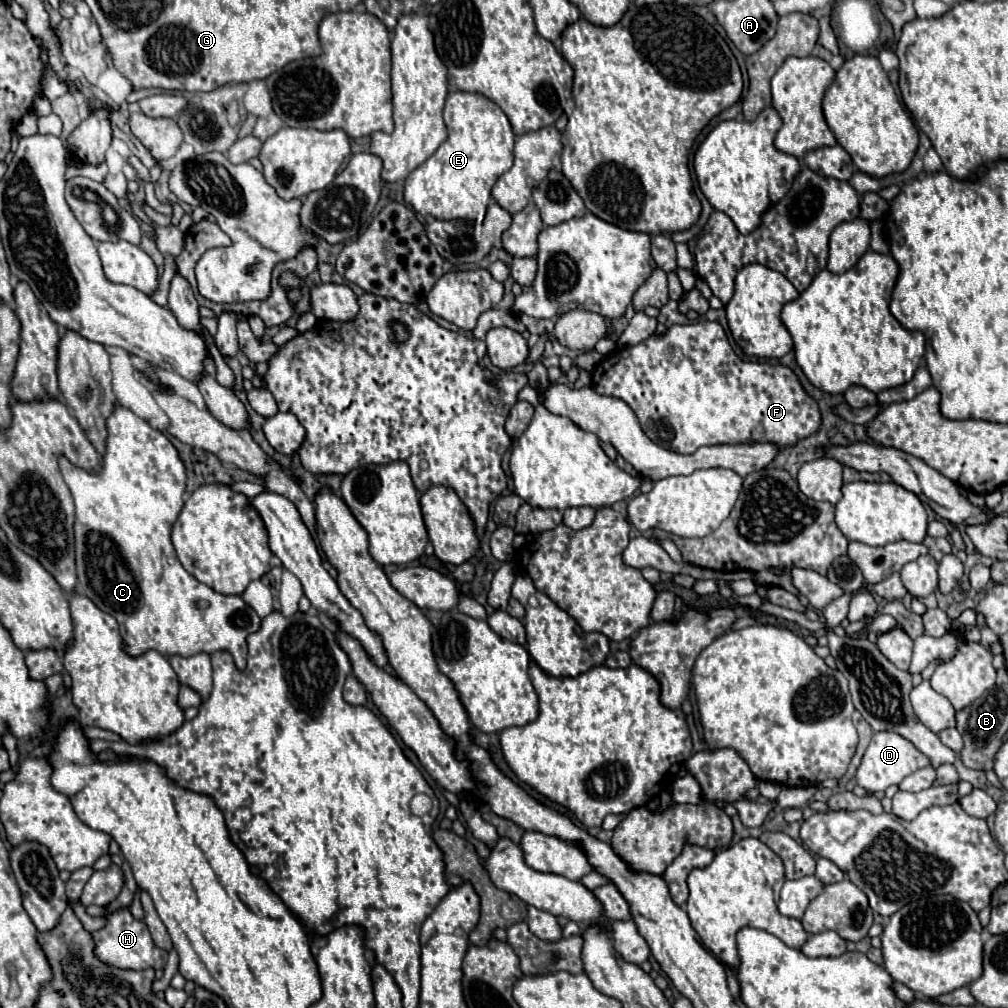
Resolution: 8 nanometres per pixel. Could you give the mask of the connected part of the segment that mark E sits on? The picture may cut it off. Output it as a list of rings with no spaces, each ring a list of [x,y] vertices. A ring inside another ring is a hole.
[[[449,93],[443,119],[447,125],[447,141],[405,179],[404,201],[421,215],[481,224],[495,181],[513,165],[515,133],[507,115],[487,97],[477,93]]]

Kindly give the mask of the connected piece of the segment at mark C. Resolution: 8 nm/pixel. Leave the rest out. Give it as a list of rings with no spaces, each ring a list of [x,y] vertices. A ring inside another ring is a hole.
[[[117,405],[107,419],[107,451],[99,475],[85,473],[73,467],[65,457],[59,459],[61,475],[75,499],[75,555],[77,555],[77,591],[89,597],[101,611],[113,615],[121,627],[123,651],[139,657],[147,651],[157,651],[163,657],[181,655],[191,657],[197,653],[229,651],[235,667],[245,669],[247,635],[259,631],[261,617],[239,597],[221,595],[211,587],[191,577],[179,563],[171,545],[171,527],[183,507],[185,467],[171,441],[153,429],[147,421],[139,419],[129,409]]]

